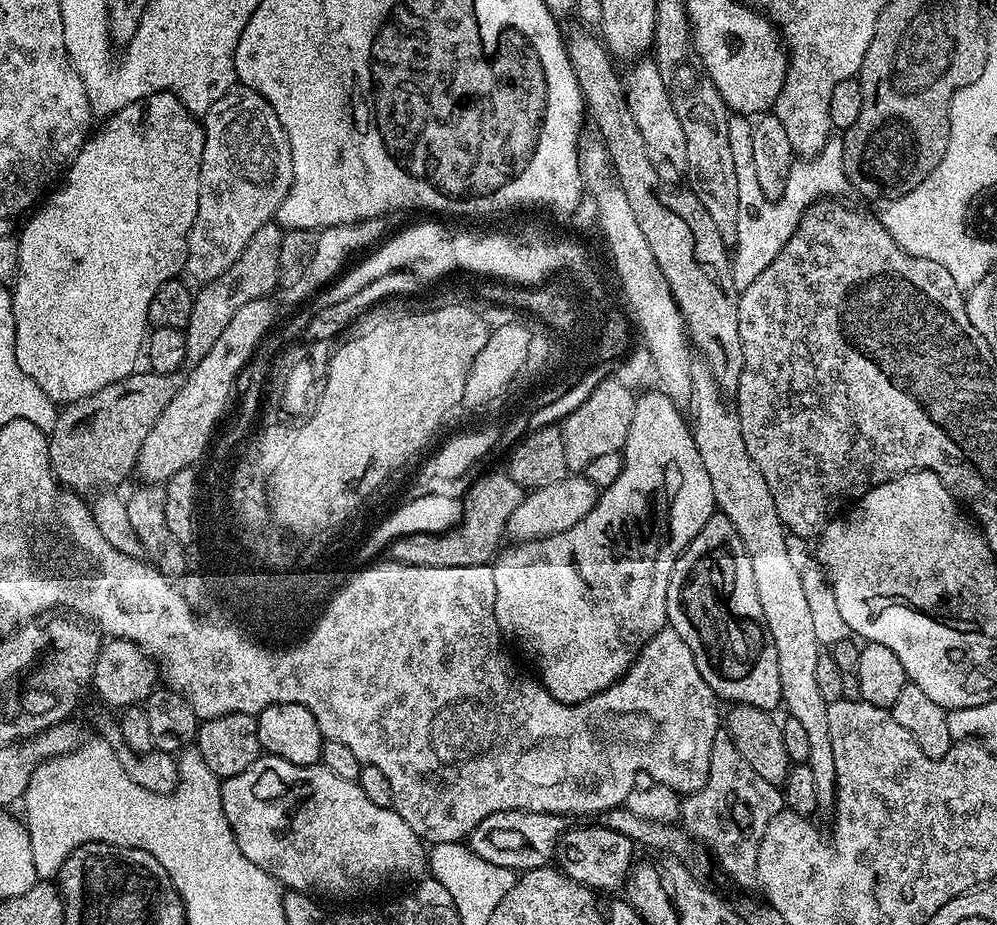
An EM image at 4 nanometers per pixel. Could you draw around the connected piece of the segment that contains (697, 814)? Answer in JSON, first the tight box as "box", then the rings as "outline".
{"box":[680,738,785,887],"outline":[[[724,738],[710,750],[710,770],[706,782],[696,792],[687,793],[680,806],[680,820],[693,841],[705,844],[712,851],[714,859],[720,863],[720,868],[742,887],[753,887],[756,884],[756,867],[758,866],[758,846],[762,842],[762,834],[766,834],[766,826],[774,817],[785,811],[783,791],[777,785],[766,782],[766,778],[754,774],[751,766],[742,763],[732,746],[731,740]]]}

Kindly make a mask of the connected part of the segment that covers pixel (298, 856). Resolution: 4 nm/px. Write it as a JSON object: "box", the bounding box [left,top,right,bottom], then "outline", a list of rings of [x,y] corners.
{"box":[220,754,425,900],"outline":[[[264,754],[246,770],[242,770],[242,774],[234,774],[227,777],[221,783],[220,789],[222,790],[222,810],[226,814],[226,822],[230,822],[230,830],[234,834],[234,838],[238,842],[238,850],[242,850],[242,854],[246,854],[246,858],[250,858],[250,862],[254,862],[254,866],[266,870],[266,874],[274,877],[276,883],[285,889],[311,894],[316,898],[324,898],[320,896],[337,896],[340,900],[352,900],[355,896],[360,896],[363,892],[368,892],[371,888],[378,887],[379,884],[392,884],[395,880],[412,880],[411,882],[416,882],[425,875],[425,841],[416,836],[414,830],[410,830],[410,826],[406,826],[406,822],[402,822],[402,818],[396,813],[396,809],[393,807],[374,806],[374,802],[370,802],[370,798],[366,798],[366,794],[362,794],[357,781],[338,778],[338,774],[330,774],[330,770],[326,770],[321,763],[298,766],[294,762],[286,762],[277,756]]]}

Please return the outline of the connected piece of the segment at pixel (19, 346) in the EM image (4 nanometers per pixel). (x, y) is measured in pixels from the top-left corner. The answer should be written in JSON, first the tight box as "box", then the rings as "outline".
{"box":[10,92,204,406],"outline":[[[155,92],[138,102],[130,102],[130,106],[118,110],[101,124],[104,125],[101,128],[99,125],[89,135],[80,147],[79,154],[72,159],[72,163],[63,173],[64,185],[27,217],[29,220],[25,222],[24,229],[18,232],[18,270],[10,288],[14,312],[14,354],[22,374],[38,382],[41,390],[57,406],[72,404],[75,400],[86,398],[102,390],[102,386],[110,386],[137,371],[139,364],[136,363],[139,360],[141,363],[146,333],[150,328],[148,323],[150,302],[163,284],[177,279],[185,271],[188,262],[188,235],[198,214],[204,125],[189,112],[188,107],[174,93]]]}

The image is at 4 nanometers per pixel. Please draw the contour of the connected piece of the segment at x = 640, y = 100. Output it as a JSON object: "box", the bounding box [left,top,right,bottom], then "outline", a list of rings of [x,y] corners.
{"box":[626,59,688,186],"outline":[[[637,59],[631,68],[632,81],[629,84],[627,81],[626,95],[630,114],[638,126],[638,134],[642,134],[642,142],[646,142],[650,162],[654,162],[654,170],[658,170],[661,182],[673,186],[679,185],[685,179],[688,170],[686,137],[682,125],[678,122],[678,114],[674,114],[674,102],[670,102],[666,82],[662,82],[662,74],[658,74],[655,59]]]}

